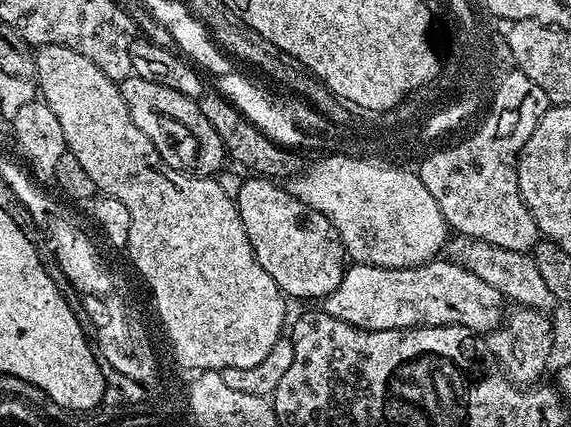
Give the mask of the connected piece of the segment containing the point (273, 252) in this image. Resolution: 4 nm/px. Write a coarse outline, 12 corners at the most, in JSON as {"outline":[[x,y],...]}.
{"outline":[[269,177],[236,204],[287,298],[327,297],[348,268],[324,214]]}

